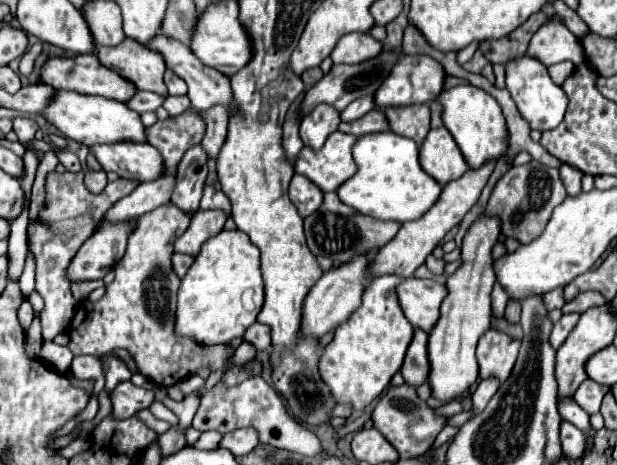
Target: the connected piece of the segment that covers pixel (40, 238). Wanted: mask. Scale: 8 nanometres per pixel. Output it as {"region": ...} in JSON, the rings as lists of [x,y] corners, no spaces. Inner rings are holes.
{"region":[[[47,173],[45,179],[45,203],[39,211],[39,219],[31,221],[27,227],[27,245],[35,257],[35,291],[45,299],[45,309],[41,313],[43,337],[53,339],[57,333],[65,331],[69,325],[77,301],[71,295],[71,281],[67,277],[67,267],[79,247],[93,235],[99,227],[107,209],[113,207],[121,197],[129,195],[137,187],[137,181],[117,179],[115,183],[107,183],[107,187],[95,195],[83,183],[83,173]]]}

